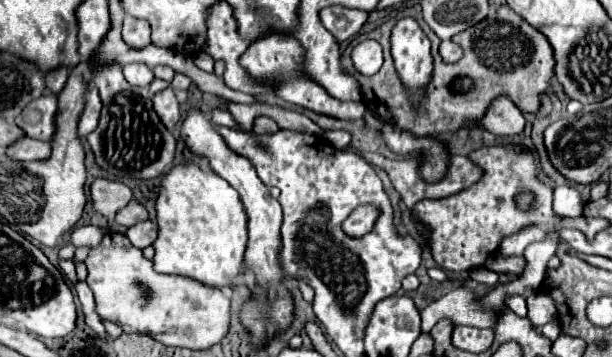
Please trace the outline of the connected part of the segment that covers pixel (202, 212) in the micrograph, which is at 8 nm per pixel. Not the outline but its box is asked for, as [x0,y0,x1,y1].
[152,162,246,286]

